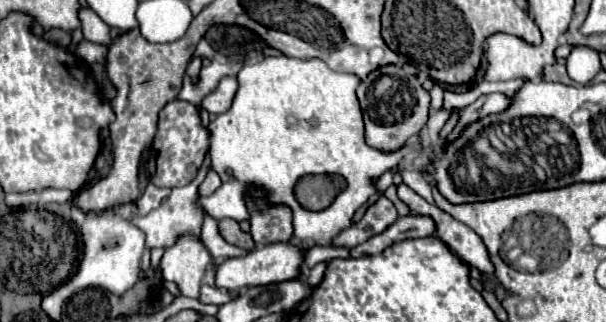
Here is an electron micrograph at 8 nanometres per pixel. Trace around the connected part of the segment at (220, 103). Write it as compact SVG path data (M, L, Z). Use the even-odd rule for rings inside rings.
M223 77L219 81L219 87L201 101L201 107L215 115L225 113L231 107L235 93L237 93L237 77Z

